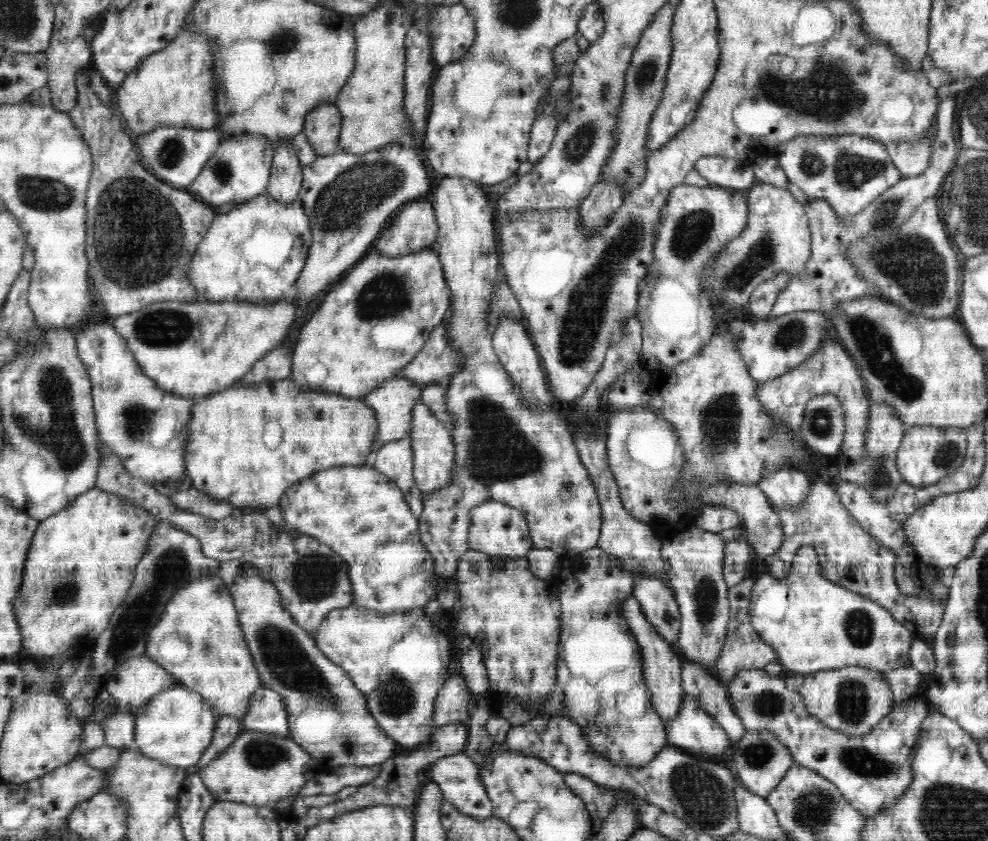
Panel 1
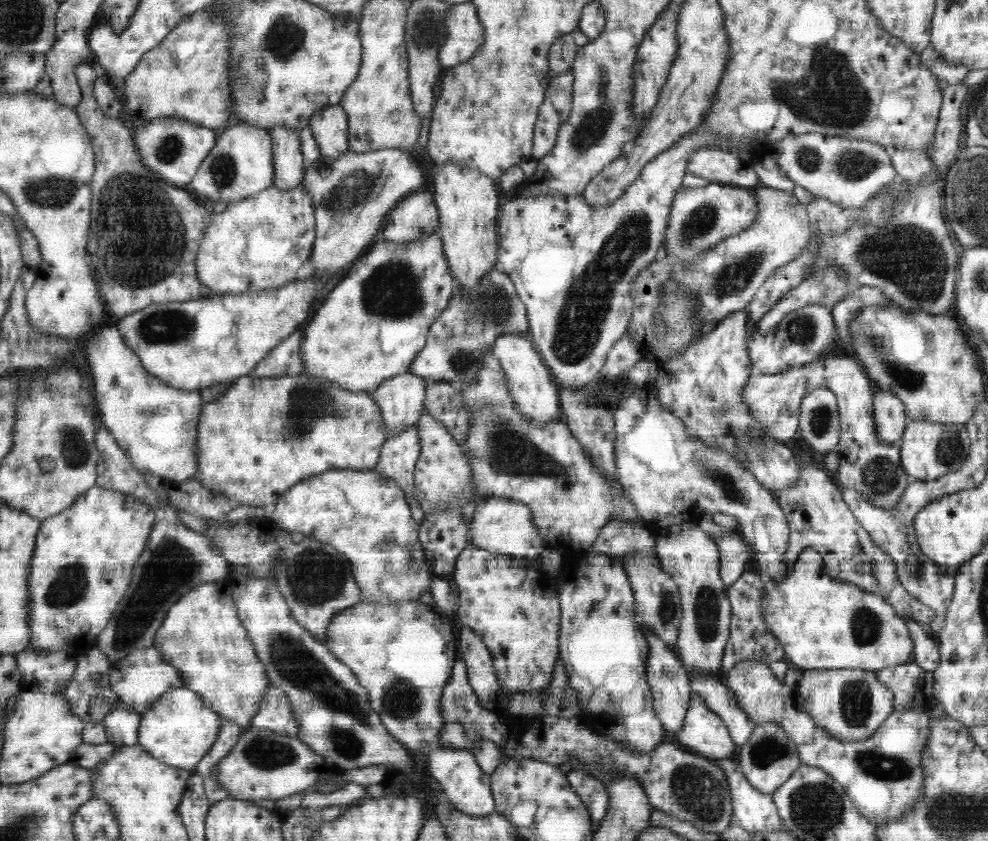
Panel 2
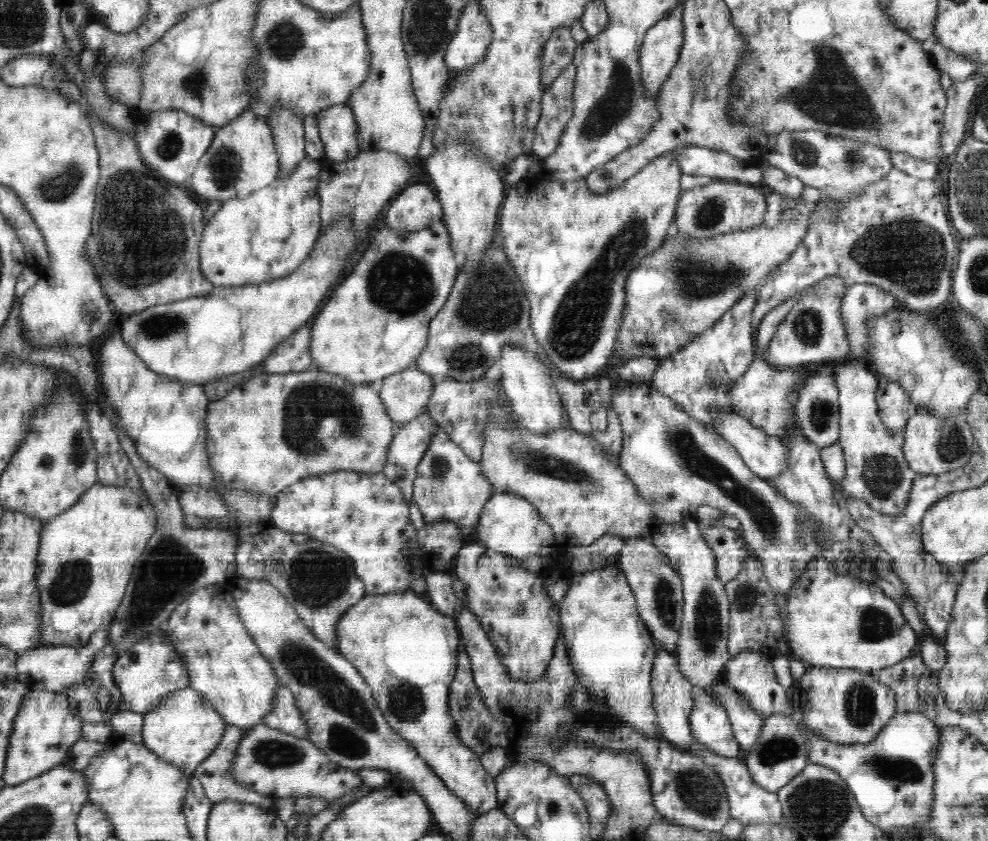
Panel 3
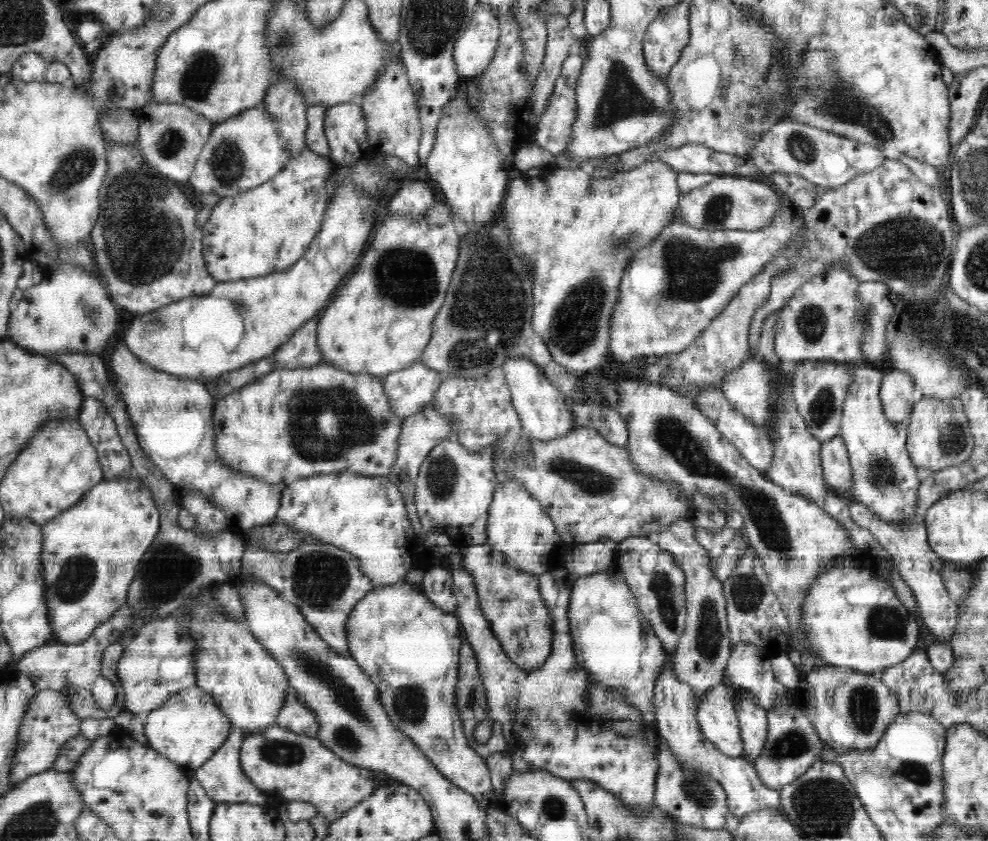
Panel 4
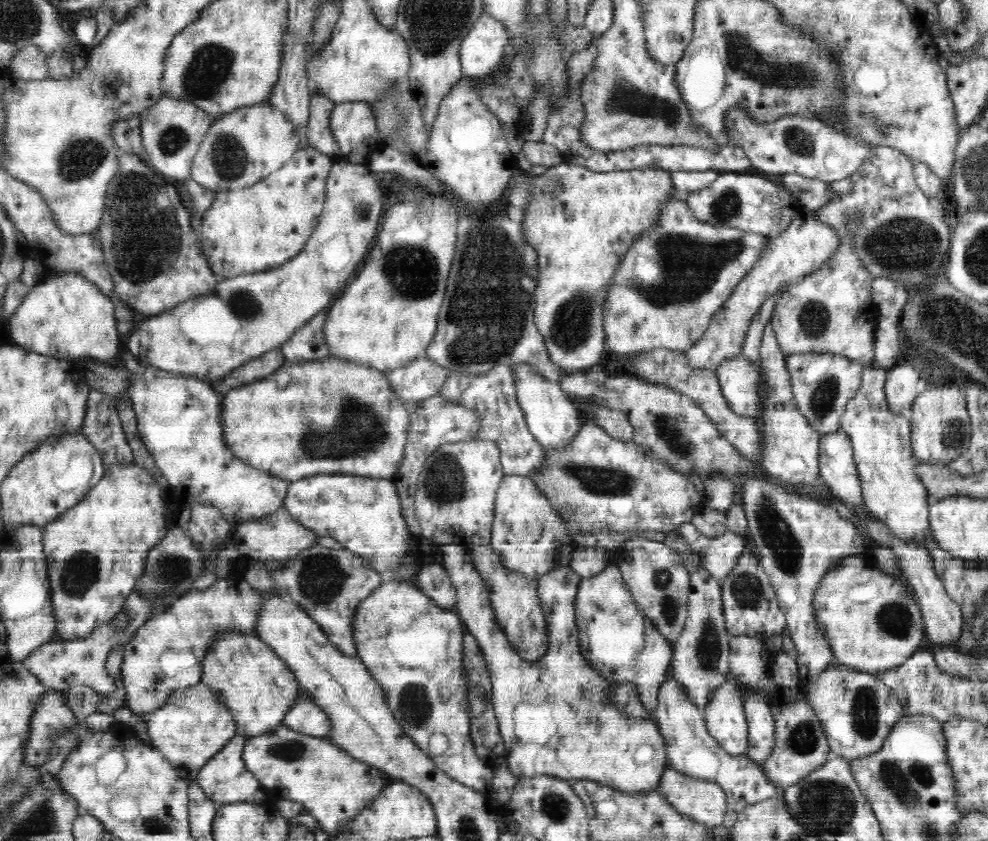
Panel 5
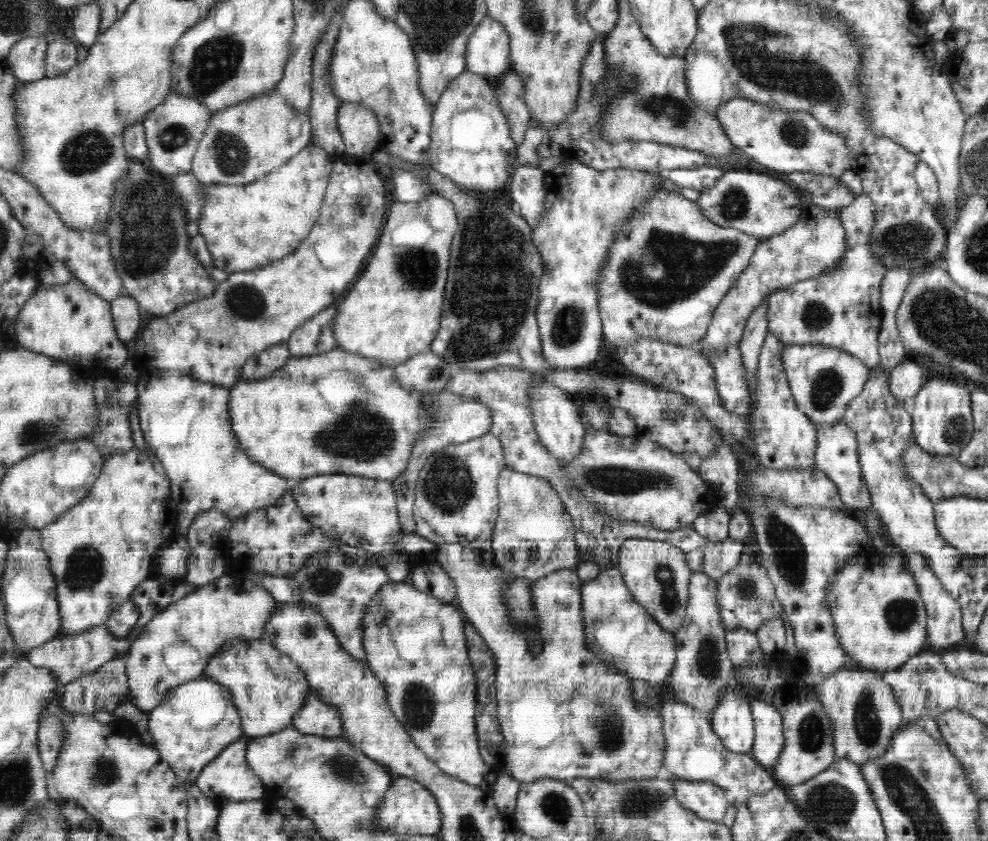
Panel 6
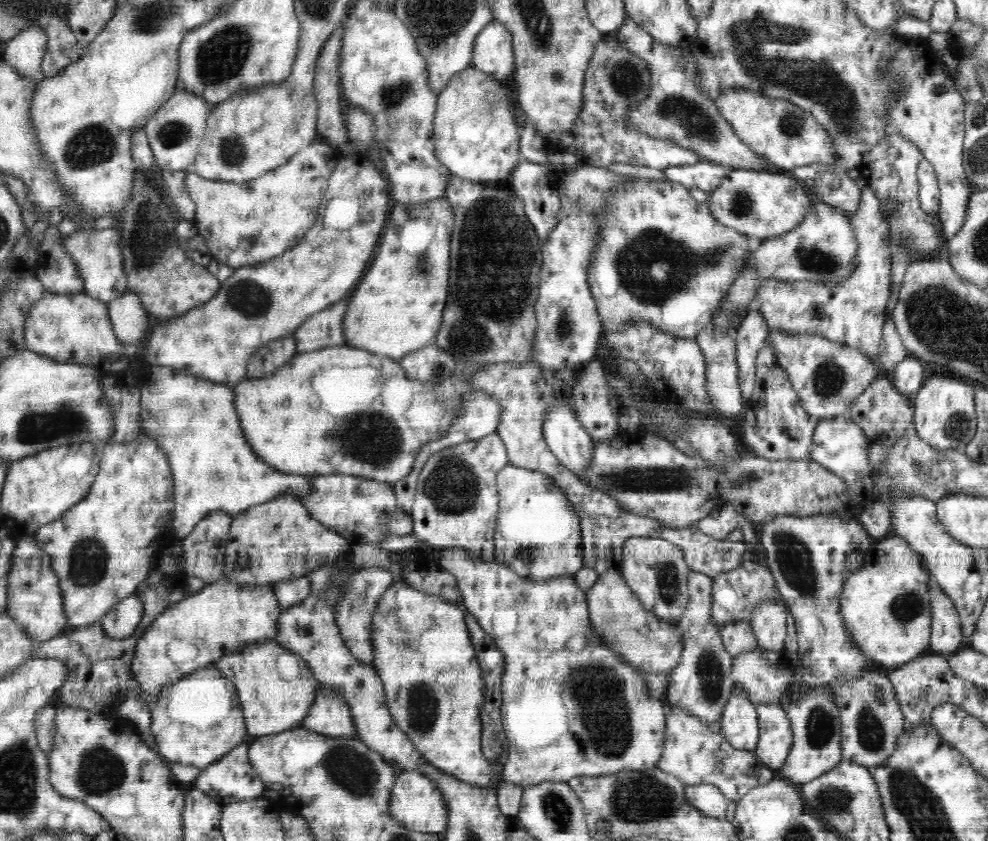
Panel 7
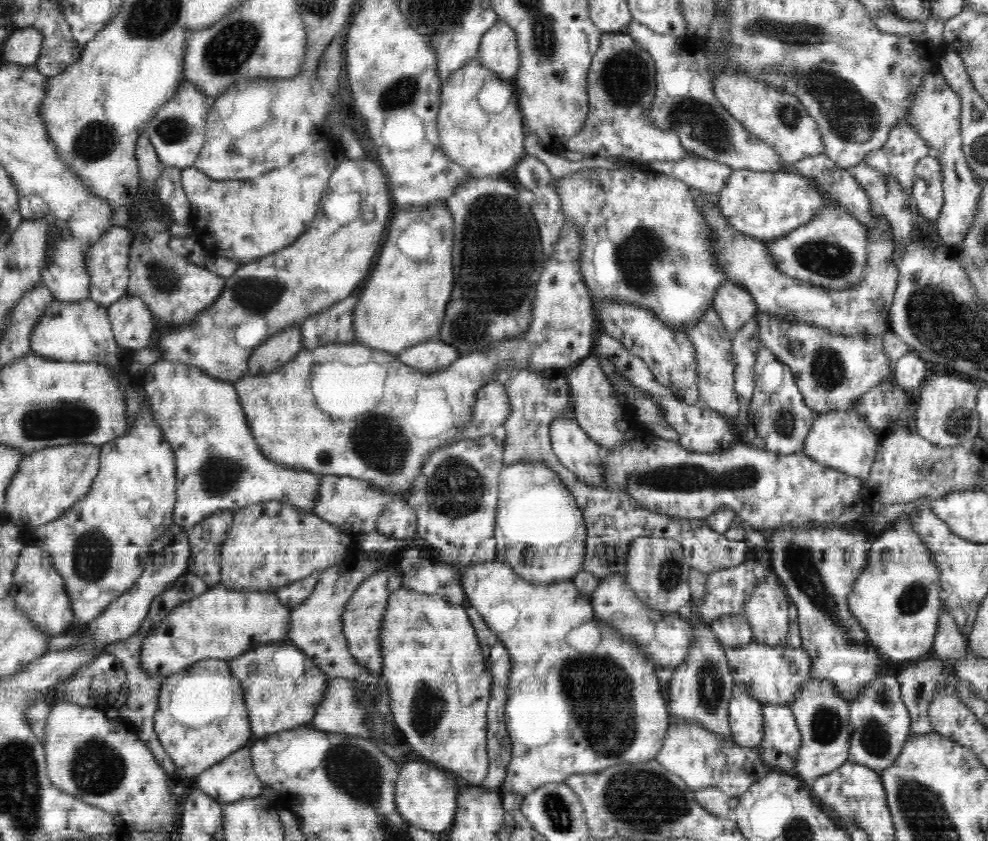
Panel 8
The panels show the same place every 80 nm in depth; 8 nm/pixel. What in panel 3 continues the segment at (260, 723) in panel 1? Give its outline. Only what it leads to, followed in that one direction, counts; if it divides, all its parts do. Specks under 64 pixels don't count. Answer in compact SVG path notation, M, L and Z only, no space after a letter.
M284 686L278 687L275 691L275 701L268 714L264 715L262 723L270 728L295 734L298 738L306 738L309 728L296 706L291 690Z

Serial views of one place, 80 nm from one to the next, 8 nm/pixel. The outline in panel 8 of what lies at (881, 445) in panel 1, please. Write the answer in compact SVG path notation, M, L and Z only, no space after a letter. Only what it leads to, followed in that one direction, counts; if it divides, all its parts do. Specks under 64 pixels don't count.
M910 350L894 363L892 380L909 394L916 391L929 376L926 361L914 351Z

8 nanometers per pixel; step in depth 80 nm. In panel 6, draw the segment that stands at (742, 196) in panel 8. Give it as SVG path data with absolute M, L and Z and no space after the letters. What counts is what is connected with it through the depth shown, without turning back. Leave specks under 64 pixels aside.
M730 168L726 169L712 188L702 191L695 202L701 209L701 214L718 226L732 227L760 240L788 230L802 216L803 208L807 205L806 198L796 192L787 180L766 173Z

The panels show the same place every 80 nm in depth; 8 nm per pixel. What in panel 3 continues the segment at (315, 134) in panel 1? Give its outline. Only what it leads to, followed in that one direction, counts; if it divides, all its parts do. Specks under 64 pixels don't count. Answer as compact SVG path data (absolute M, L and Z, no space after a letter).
M345 103L319 111L317 127L324 145L324 157L344 162L360 153L358 125L352 109Z

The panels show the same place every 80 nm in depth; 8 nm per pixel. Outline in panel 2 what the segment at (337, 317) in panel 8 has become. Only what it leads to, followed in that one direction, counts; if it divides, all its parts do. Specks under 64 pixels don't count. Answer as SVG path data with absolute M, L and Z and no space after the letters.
M294 331L287 336L275 349L272 349L256 366L250 375L258 378L294 376L303 369L300 360L302 333Z

